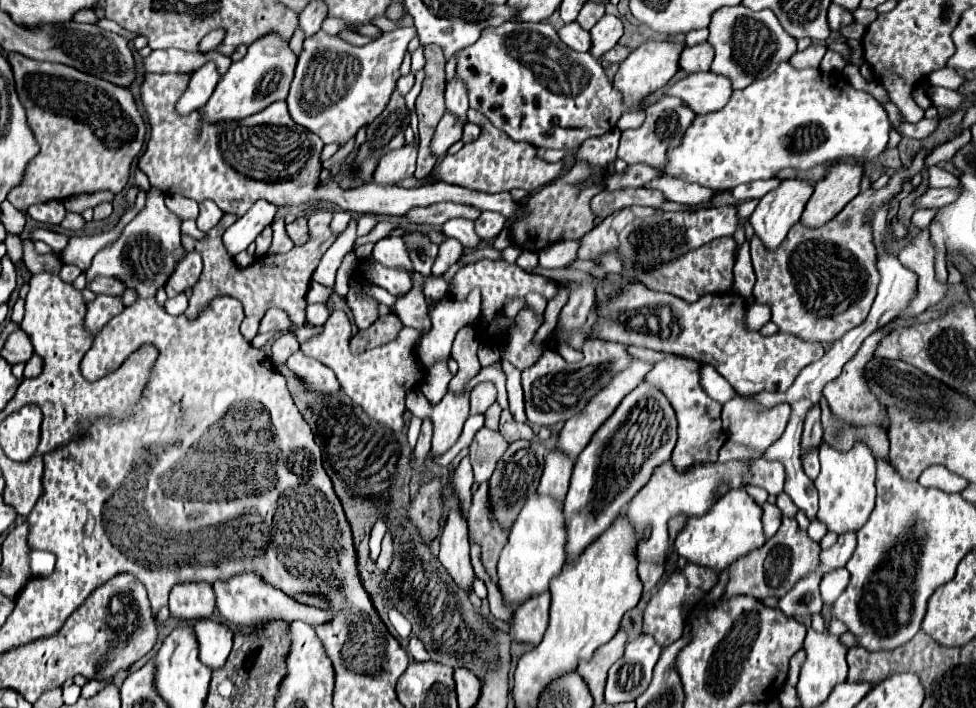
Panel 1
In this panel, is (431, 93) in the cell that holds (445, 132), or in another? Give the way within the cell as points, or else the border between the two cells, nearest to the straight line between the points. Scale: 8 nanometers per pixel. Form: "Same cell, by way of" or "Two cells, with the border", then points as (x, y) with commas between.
Two cells, with the border (438, 160), (430, 156), (429, 145), (436, 126), (440, 123), (443, 113), (445, 113)

